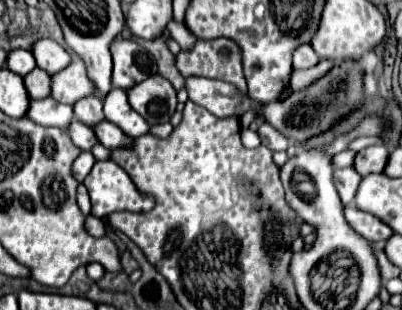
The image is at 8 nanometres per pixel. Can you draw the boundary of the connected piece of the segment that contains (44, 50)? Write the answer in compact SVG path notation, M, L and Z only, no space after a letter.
M39 40L39 42L35 42L31 52L33 52L39 68L49 72L51 76L61 72L61 68L69 66L69 62L71 62L69 52L61 44L57 44L53 40Z

